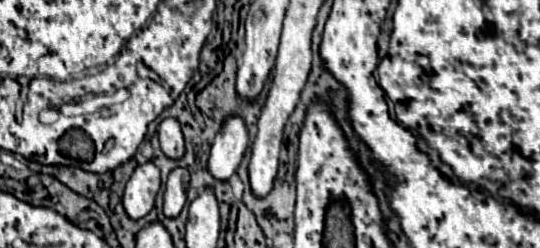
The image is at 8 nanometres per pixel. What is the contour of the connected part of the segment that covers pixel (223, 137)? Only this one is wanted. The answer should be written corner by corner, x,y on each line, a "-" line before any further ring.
228,118
212,144
212,152
208,158
210,174
220,182
230,180
242,162
246,146
248,146
248,132
244,120

